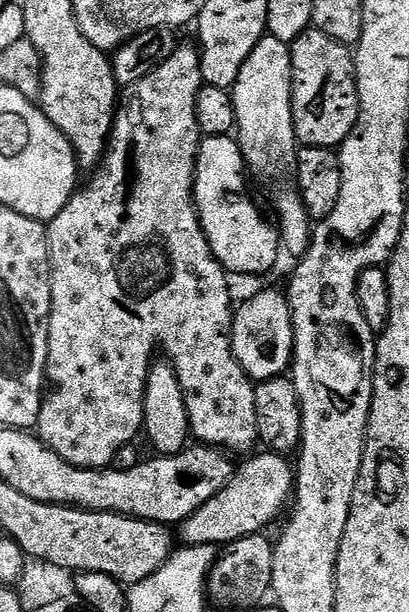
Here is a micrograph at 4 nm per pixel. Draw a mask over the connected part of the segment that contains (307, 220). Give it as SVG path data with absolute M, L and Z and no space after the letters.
M269 35L262 38L252 49L251 56L244 61L240 76L231 90L233 105L236 109L235 132L241 145L241 153L245 158L247 170L269 187L270 199L279 219L276 222L279 232L279 242L283 250L292 256L292 259L302 257L310 247L312 234L312 220L303 203L302 195L297 190L296 178L298 172L298 142L295 137L294 118L291 109L291 53L290 46L272 38Z

